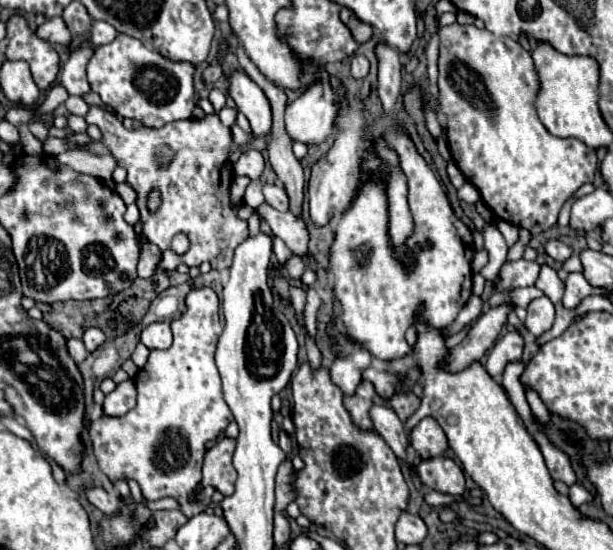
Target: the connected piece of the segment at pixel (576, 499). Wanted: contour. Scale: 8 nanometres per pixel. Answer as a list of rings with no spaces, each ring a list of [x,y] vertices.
[[[574,484],[574,486],[570,486],[570,492],[568,492],[568,496],[570,496],[570,502],[578,508],[578,506],[582,506],[582,504],[586,504],[586,502],[592,502],[592,492],[588,492],[584,486],[580,486],[580,484]]]

